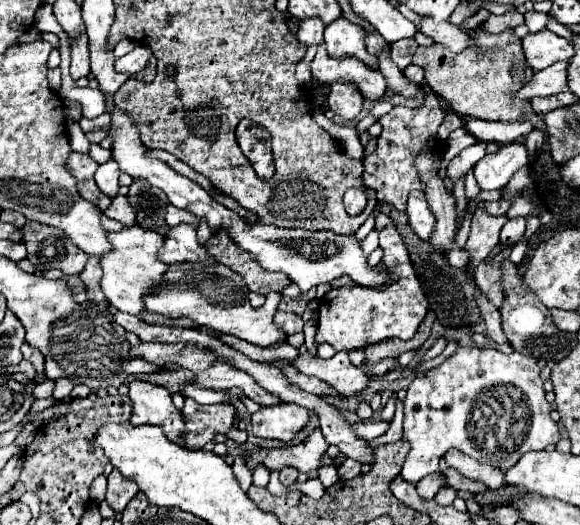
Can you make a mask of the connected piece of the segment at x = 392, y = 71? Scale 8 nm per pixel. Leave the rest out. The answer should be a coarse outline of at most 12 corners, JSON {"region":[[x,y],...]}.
{"region":[[378,56],[380,72],[390,90],[406,98],[416,96],[420,86],[402,76],[390,58]]}

